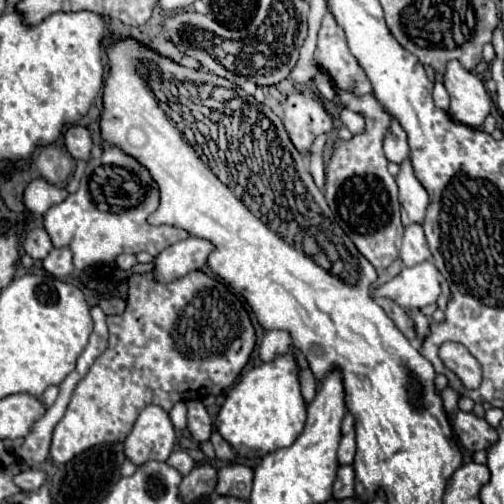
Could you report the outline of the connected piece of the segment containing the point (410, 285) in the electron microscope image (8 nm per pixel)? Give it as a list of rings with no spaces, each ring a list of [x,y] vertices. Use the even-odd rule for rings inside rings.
[[[431,261],[405,267],[389,283],[375,289],[375,295],[389,297],[405,309],[411,309],[411,307],[421,309],[429,303],[435,303],[439,293],[441,293],[439,271]]]

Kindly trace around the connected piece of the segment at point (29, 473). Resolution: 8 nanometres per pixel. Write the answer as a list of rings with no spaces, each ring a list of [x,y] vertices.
[[[23,469],[21,473],[17,473],[13,477],[13,483],[17,487],[21,487],[23,491],[35,491],[45,481],[47,481],[47,475],[45,475],[45,471],[39,471],[39,469],[35,469],[35,471],[33,469]]]

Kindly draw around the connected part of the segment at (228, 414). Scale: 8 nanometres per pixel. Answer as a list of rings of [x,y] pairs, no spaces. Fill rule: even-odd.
[[[283,329],[267,331],[259,345],[261,359],[267,363],[261,363],[251,371],[247,371],[227,395],[223,407],[219,409],[215,425],[221,437],[229,445],[233,447],[245,445],[259,453],[269,453],[279,447],[291,445],[295,437],[303,431],[307,421],[307,411],[305,411],[305,399],[301,395],[297,361],[291,353],[287,353],[289,345],[291,345],[289,331]]]

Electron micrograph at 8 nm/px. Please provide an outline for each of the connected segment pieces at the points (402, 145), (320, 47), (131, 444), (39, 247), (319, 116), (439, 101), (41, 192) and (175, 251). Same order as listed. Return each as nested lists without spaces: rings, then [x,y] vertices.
[[[391,115],[391,125],[389,131],[385,135],[385,157],[389,161],[401,163],[409,157],[409,145],[407,145],[407,135],[403,131],[403,127],[399,125],[399,121]]]
[[[331,13],[323,17],[319,37],[317,37],[315,61],[321,69],[329,73],[337,89],[351,91],[357,97],[373,93],[367,75],[363,73],[363,69],[357,65],[355,57],[347,49],[343,29],[335,23]]]
[[[147,405],[127,435],[123,451],[133,465],[143,465],[151,459],[165,461],[173,451],[173,445],[175,429],[169,415],[157,405]]]
[[[31,229],[25,235],[25,251],[33,257],[33,259],[45,259],[47,253],[53,249],[51,239],[47,235],[45,229]]]
[[[291,93],[285,99],[283,109],[283,125],[301,155],[311,153],[311,145],[319,135],[333,131],[333,121],[315,95]]]
[[[435,83],[435,87],[433,87],[433,101],[443,111],[449,109],[449,97],[447,97],[447,91],[445,91],[445,87],[441,83]]]
[[[33,179],[23,191],[23,203],[31,215],[31,219],[43,217],[43,213],[51,207],[61,203],[67,197],[67,189],[59,189],[45,179]]]
[[[187,237],[185,241],[167,247],[155,259],[157,281],[173,281],[197,269],[211,273],[207,267],[207,257],[213,253],[213,249],[215,247],[211,241],[199,237]]]

